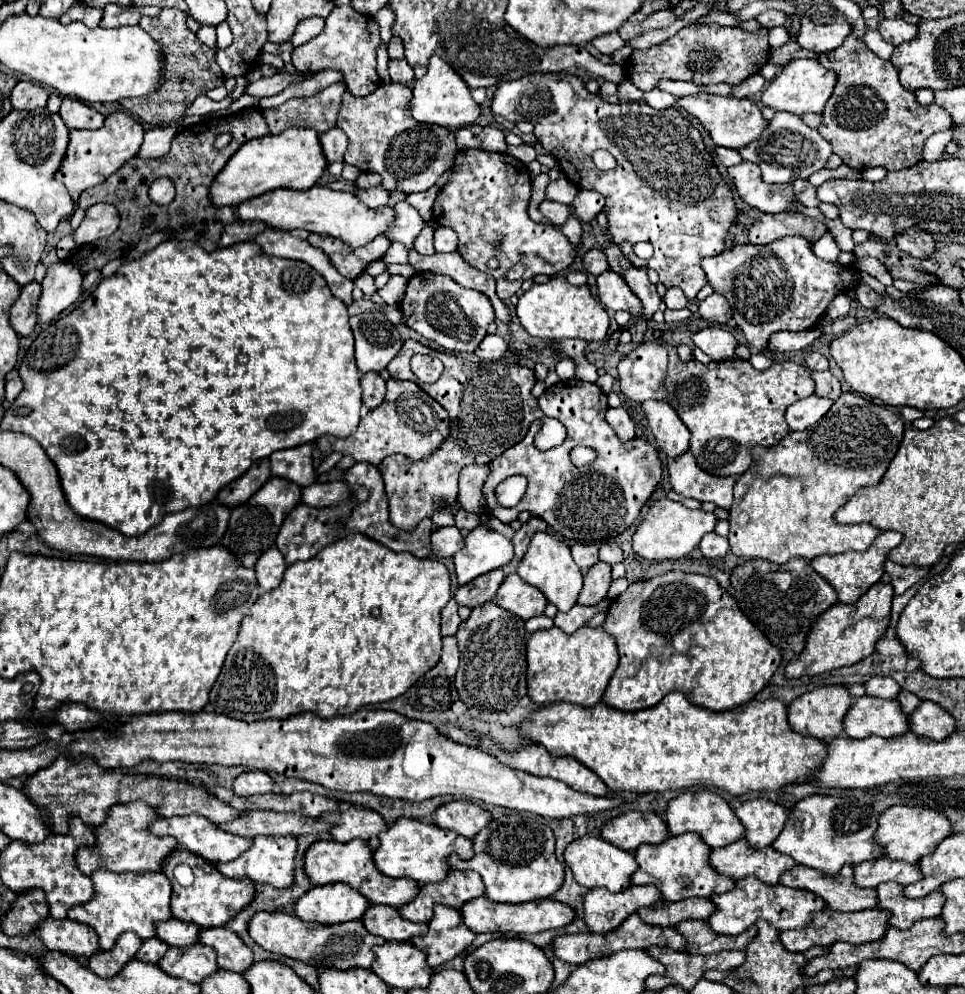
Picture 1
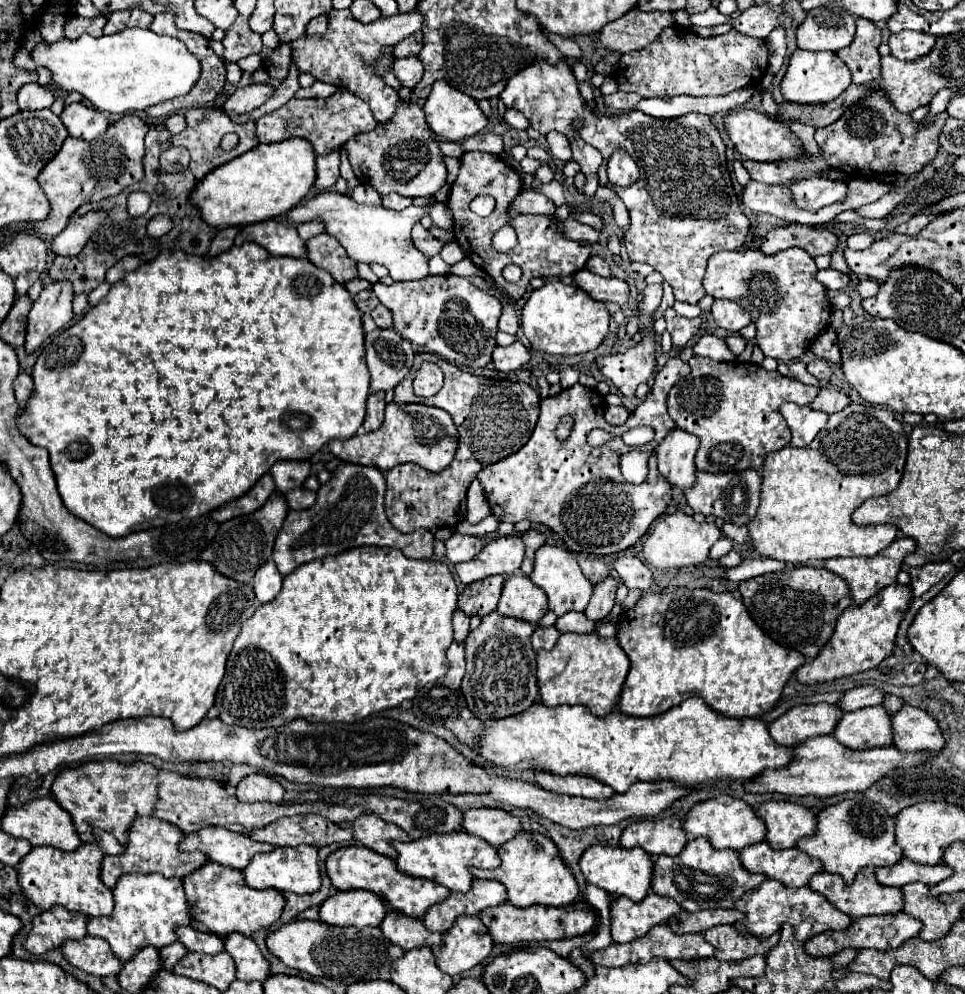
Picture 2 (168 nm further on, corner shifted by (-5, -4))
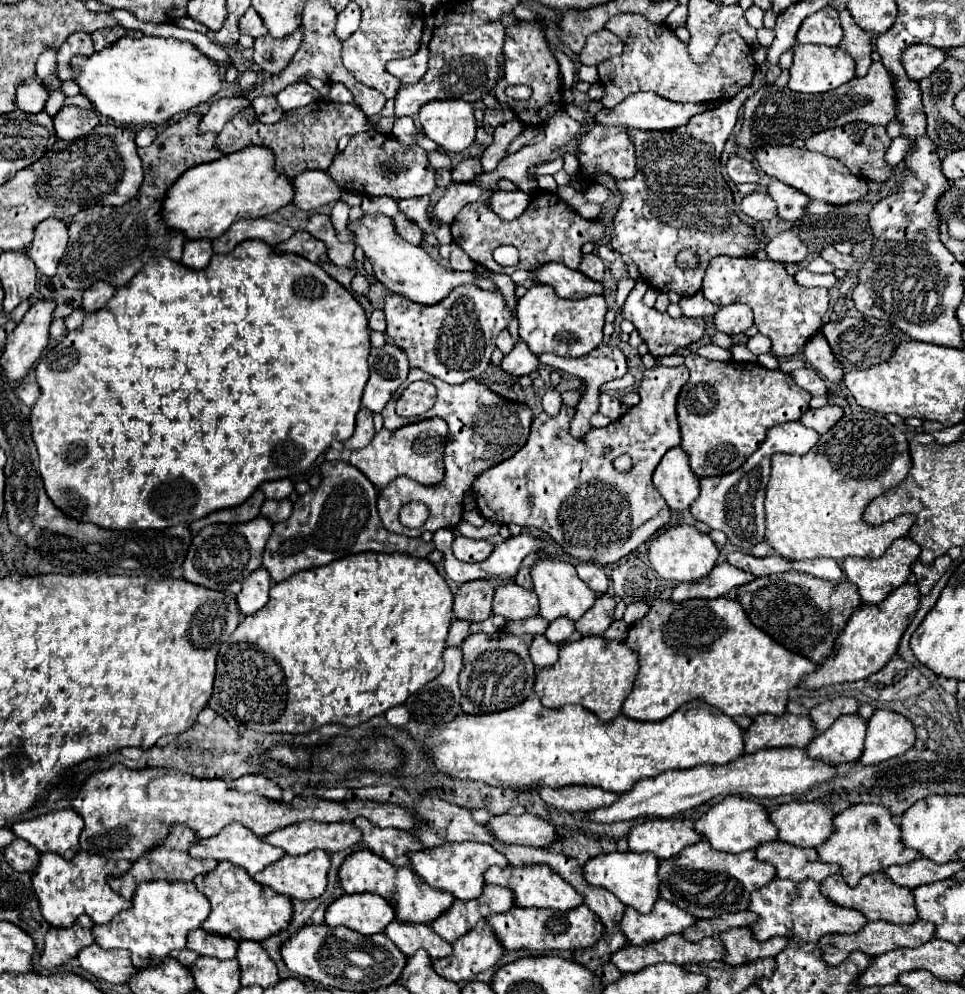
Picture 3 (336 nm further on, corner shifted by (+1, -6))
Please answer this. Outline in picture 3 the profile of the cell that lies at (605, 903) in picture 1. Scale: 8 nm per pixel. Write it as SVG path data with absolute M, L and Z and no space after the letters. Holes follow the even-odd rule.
M660 898L648 914L640 914L634 908L626 906L620 928L632 946L642 946L646 942L656 942L668 934L680 934L682 930L692 926L694 920L696 918L692 914Z

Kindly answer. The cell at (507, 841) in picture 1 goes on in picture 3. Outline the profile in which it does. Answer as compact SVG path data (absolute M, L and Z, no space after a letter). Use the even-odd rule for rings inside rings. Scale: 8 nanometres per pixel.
M528 864L528 866L512 866L506 868L492 866L484 872L486 884L496 884L510 888L514 892L514 904L520 908L550 908L550 910L572 910L582 904L582 896L556 872L552 872L546 864Z

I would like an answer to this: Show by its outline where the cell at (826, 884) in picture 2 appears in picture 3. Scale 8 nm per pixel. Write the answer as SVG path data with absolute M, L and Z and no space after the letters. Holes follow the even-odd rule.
M876 872L876 874L868 874L864 876L864 880L860 880L860 884L856 888L850 888L842 874L832 874L828 880L820 882L820 892L834 904L842 906L842 908L850 908L850 910L858 910L860 914L866 916L868 922L874 922L874 920L888 920L888 922L894 922L894 924L910 924L914 922L918 916L916 916L916 908L914 908L914 896L912 896L912 890L904 888L904 886L898 886L898 884L892 884L884 872Z

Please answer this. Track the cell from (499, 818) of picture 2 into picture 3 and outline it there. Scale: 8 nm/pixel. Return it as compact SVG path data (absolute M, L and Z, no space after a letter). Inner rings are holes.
M528 812L522 816L514 814L490 816L490 820L484 822L484 826L488 828L488 832L492 832L492 836L496 836L496 840L504 840L506 844L526 844L546 848L558 838L552 824Z

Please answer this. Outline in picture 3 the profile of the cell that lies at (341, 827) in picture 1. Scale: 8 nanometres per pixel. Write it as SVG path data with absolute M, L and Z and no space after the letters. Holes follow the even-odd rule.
M356 818L352 824L362 832L362 844L370 852L378 854L386 862L392 862L394 866L408 866L406 852L424 848L410 832L404 830L380 828L366 818Z

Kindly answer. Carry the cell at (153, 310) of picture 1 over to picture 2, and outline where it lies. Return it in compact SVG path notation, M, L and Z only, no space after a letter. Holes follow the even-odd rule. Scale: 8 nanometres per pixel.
M244 242L240 246L232 246L230 250L222 252L220 256L214 256L214 258L206 258L206 256L192 256L192 254L182 254L182 250L176 250L176 252L166 252L166 254L160 254L158 258L154 258L152 262L146 262L142 264L138 270L126 274L126 284L124 282L116 282L108 296L106 296L106 302L102 300L98 306L94 306L92 310L88 310L84 314L84 318L80 322L76 322L72 328L64 330L60 336L56 336L52 342L50 342L50 348L46 346L44 352L38 356L36 364L34 364L34 372L32 372L32 378L34 378L34 394L32 398L28 400L26 408L22 410L20 418L18 418L18 426L22 430L22 434L26 434L30 438L32 444L36 446L44 446L48 452L50 452L50 462L52 462L52 470L58 474L56 476L56 484L58 484L58 492L62 496L62 502L64 506L78 518L82 518L84 522L92 524L94 528L102 530L104 534L108 536L122 536L122 534L130 534L134 530L146 530L150 526L166 526L170 524L170 520L174 520L176 516L176 522L182 520L182 518L198 518L202 514L208 514L212 510L216 510L218 506L224 506L226 502L232 502L236 498L240 498L242 494L246 494L254 482L258 482L258 478L262 478L274 462L278 460L308 460L312 454L316 454L324 444L328 444L330 440L338 438L338 440L348 440L352 438L358 428L362 426L364 422L364 412L366 412L366 398L368 398L368 384L370 384L370 372L368 372L368 366L366 366L366 350L364 350L364 328L362 328L362 314L356 306L356 302L352 300L350 292L338 284L334 278L330 278L330 274L326 274L326 270L318 270L312 262L306 262L304 258L292 258L292 256L270 256L268 250L264 250L262 246L254 244L254 242Z

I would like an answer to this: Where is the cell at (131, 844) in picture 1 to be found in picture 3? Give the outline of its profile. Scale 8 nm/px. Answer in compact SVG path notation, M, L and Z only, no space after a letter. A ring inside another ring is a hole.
M180 824L172 826L168 830L166 840L162 840L160 844L156 844L156 848L152 848L150 852L146 852L136 862L132 862L132 868L128 872L124 872L124 876L108 876L110 888L114 892L122 894L126 900L130 900L132 894L134 894L134 890L136 890L136 886L140 882L146 882L146 880L178 880L178 882L190 882L194 876L206 874L206 872L214 870L216 864L218 864L216 860L196 860L196 858L190 858L188 856L188 848L196 840L198 840L198 836L190 828L184 828Z

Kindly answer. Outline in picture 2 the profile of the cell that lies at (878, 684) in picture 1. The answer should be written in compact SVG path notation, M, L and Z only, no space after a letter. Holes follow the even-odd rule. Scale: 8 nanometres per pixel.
M858 686L858 688L844 692L844 696L838 700L838 706L842 712L852 712L852 710L866 708L866 706L878 706L882 704L882 700L884 700L884 694L878 688Z

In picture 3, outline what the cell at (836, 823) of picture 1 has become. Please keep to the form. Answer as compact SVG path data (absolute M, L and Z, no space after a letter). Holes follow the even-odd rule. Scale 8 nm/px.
M854 804L844 812L836 814L832 824L834 824L834 830L830 834L830 840L816 846L816 852L820 860L840 866L840 872L848 886L856 886L858 880L870 872L882 872L888 866L908 864L918 858L914 850L908 850L900 842L900 828L898 828L900 824L898 820L894 822L892 814L884 806Z

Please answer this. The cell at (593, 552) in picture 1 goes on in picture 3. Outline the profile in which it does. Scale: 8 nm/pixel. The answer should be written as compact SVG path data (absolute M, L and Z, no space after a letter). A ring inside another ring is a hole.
M594 562L578 564L576 572L578 572L580 580L584 580L594 592L604 594L608 590L608 576L606 576L606 572L600 566L596 566Z

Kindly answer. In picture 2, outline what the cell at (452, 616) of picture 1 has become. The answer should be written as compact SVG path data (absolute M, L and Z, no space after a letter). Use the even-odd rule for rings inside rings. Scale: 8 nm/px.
M456 610L452 622L454 622L454 642L464 642L470 632L470 616L462 614L462 610Z

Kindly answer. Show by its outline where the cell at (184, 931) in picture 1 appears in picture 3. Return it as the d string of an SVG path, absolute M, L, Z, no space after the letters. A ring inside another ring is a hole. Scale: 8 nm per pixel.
M202 928L188 932L188 950L194 950L200 956L214 956L220 960L228 960L234 958L236 954L236 940L232 940L230 936L216 936L216 934L208 934Z

